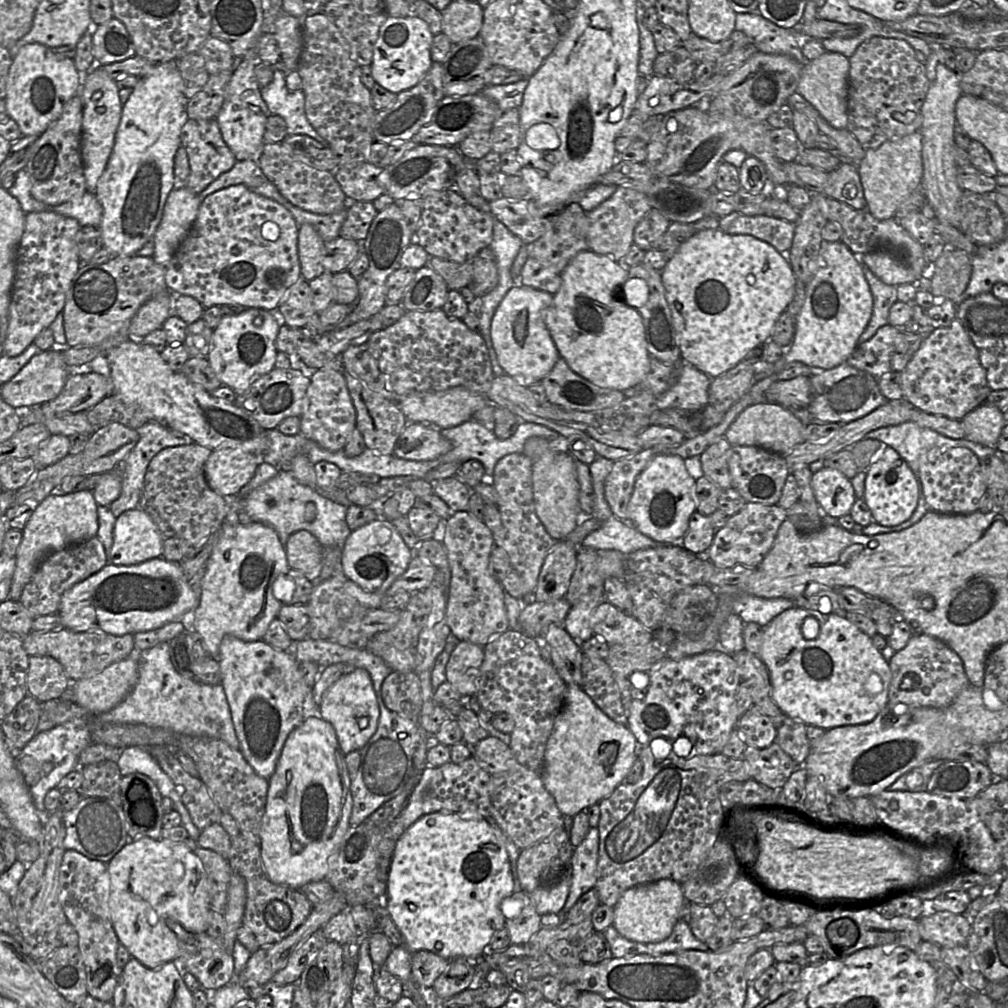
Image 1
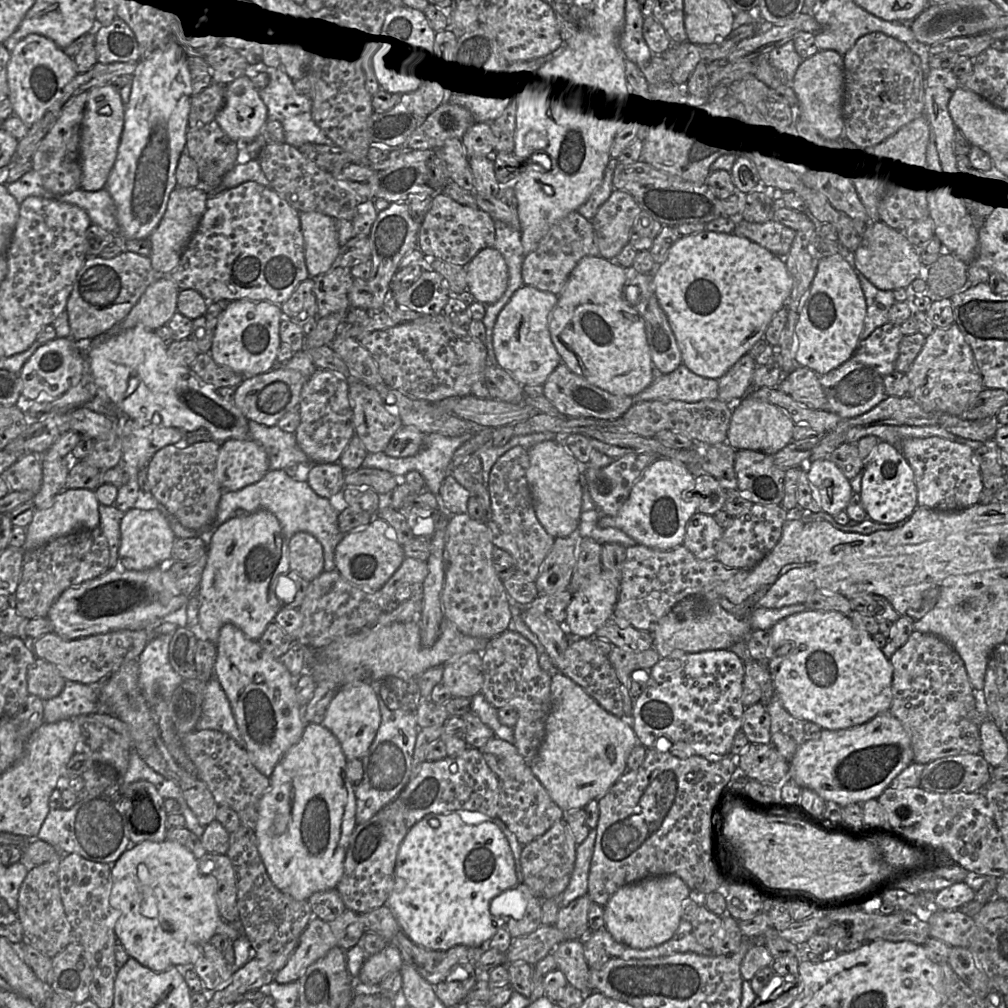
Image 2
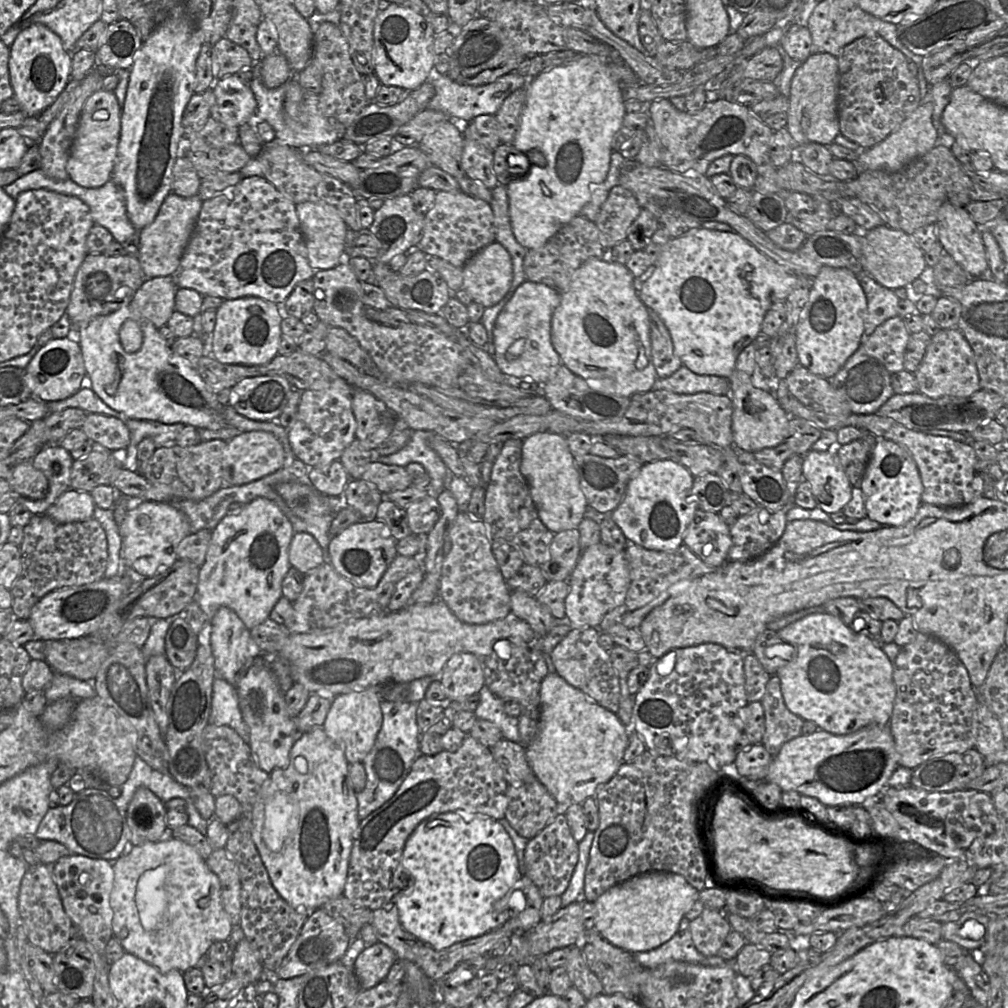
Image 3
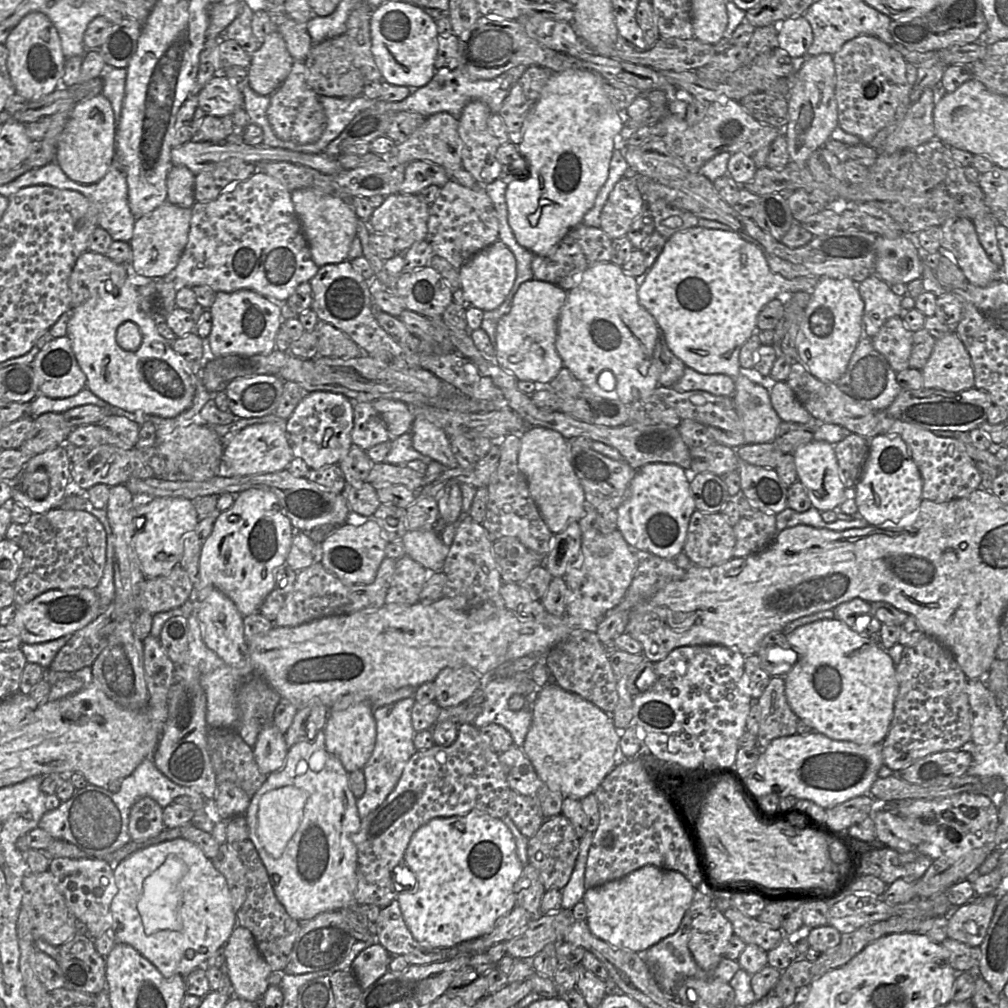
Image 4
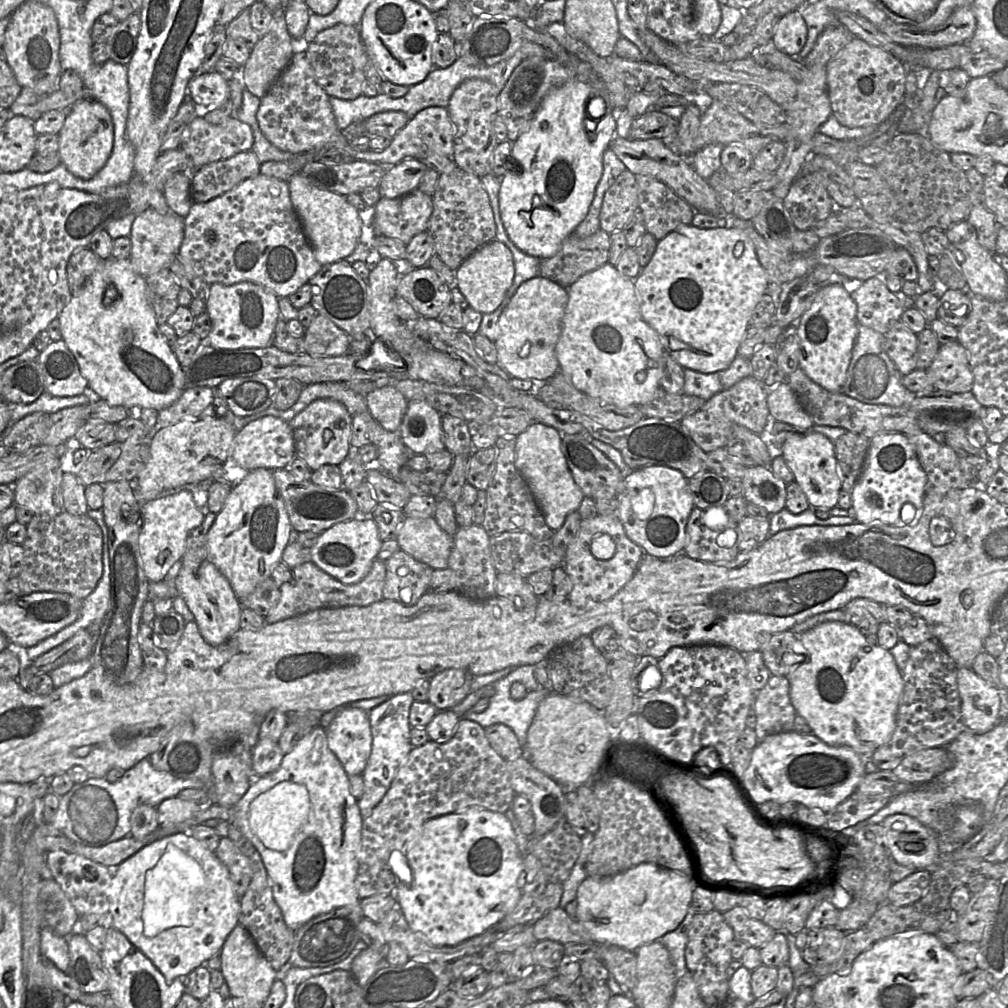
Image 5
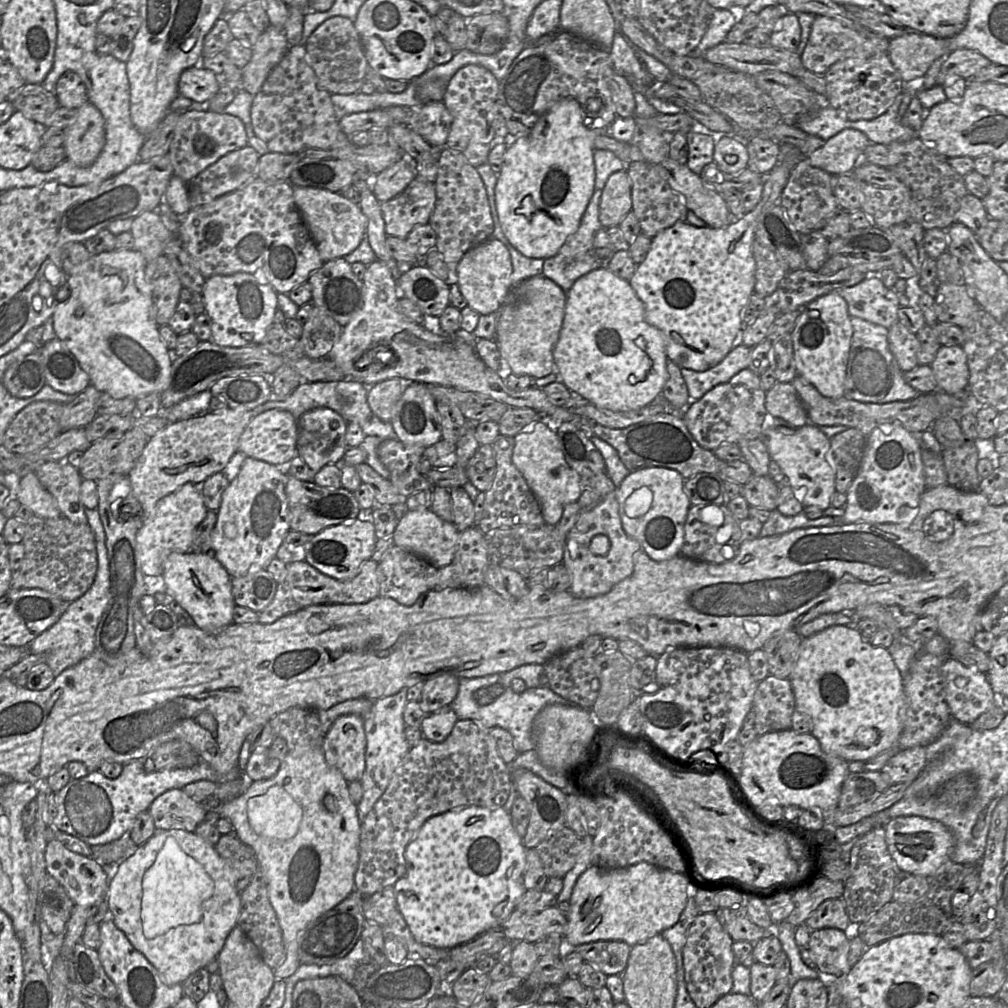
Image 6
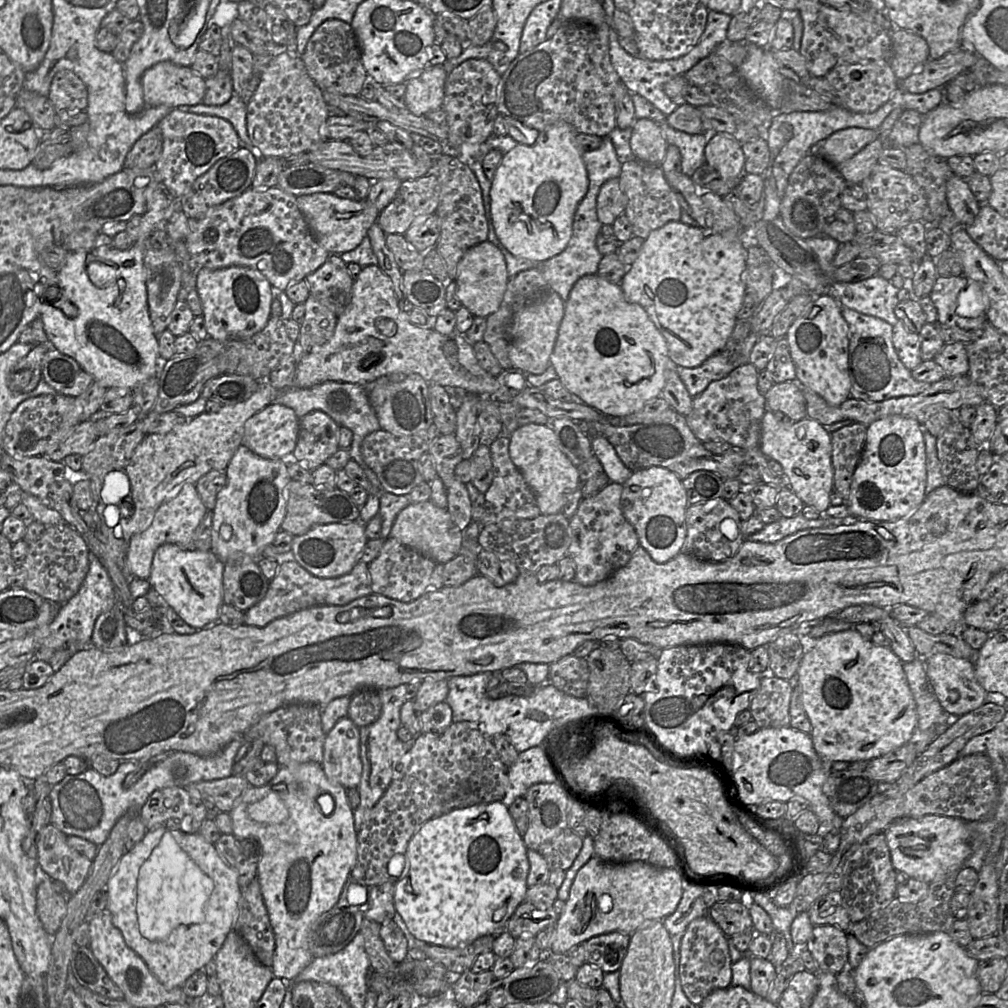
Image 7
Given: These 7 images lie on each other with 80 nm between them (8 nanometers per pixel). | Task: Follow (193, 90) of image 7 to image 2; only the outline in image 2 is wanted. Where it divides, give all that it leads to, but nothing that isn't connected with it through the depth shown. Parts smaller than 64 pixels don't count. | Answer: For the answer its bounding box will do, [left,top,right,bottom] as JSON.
[215,75,267,145]

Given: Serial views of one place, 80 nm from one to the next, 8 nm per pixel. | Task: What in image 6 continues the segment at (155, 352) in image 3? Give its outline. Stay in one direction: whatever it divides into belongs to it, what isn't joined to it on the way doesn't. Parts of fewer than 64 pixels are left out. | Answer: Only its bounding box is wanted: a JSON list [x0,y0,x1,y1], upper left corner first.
[51,249,173,399]

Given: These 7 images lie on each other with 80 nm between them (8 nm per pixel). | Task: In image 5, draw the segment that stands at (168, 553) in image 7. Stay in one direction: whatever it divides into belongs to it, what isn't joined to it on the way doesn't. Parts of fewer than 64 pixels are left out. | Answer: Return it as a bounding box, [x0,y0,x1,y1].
[175,560,242,645]

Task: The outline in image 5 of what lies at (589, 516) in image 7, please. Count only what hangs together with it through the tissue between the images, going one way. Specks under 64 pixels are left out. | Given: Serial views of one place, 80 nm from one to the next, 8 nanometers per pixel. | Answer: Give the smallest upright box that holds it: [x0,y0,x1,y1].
[563,513,643,607]

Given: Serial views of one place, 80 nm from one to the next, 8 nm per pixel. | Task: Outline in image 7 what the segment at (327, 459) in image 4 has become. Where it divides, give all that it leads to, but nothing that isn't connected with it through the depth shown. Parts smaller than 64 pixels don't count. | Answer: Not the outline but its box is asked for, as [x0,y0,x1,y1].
[290,411,340,471]

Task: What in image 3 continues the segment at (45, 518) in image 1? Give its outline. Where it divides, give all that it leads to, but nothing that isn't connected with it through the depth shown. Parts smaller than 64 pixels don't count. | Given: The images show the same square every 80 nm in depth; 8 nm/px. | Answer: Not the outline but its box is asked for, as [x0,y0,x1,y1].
[44,488,95,524]

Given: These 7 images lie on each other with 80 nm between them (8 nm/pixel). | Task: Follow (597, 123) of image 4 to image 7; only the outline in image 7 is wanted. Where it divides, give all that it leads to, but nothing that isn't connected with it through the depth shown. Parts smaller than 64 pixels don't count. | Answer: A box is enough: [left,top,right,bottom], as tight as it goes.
[490,123,589,262]

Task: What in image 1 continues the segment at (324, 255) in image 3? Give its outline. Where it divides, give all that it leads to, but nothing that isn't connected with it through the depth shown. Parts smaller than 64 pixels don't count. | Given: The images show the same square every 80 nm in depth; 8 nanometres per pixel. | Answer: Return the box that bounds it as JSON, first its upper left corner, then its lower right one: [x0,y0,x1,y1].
[298,224,325,281]

